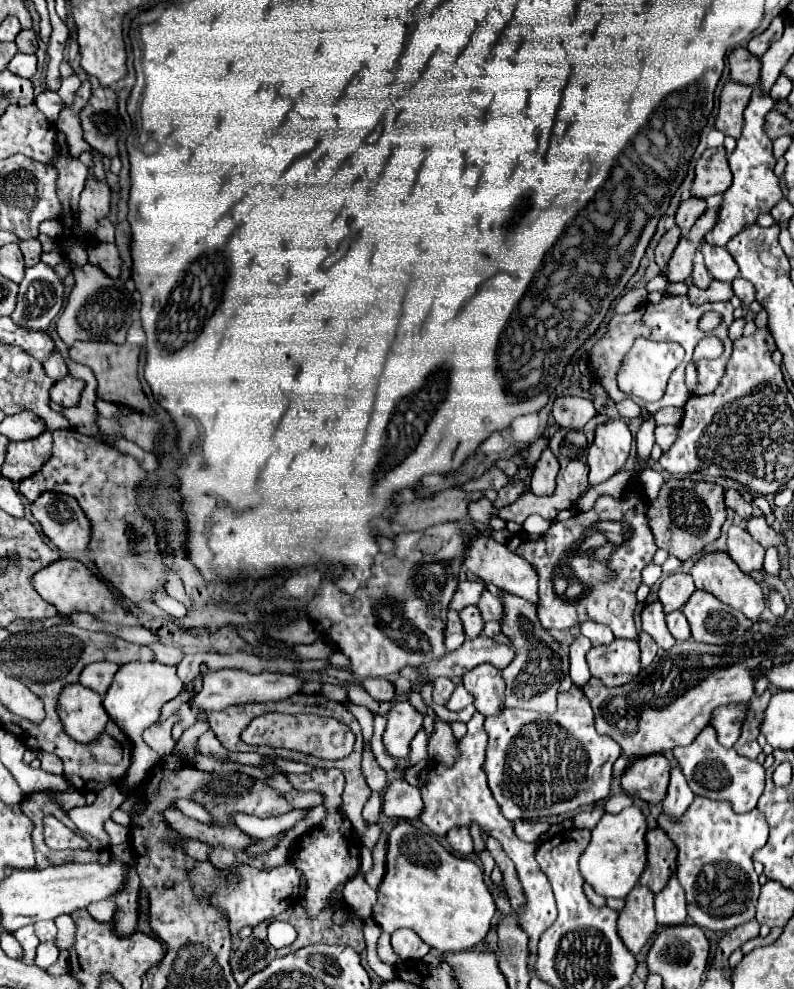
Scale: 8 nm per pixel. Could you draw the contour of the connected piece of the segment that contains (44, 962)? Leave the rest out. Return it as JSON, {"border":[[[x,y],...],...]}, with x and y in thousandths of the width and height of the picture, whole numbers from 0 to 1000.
{"border":[[[60,951],[60,953],[50,953],[48,956],[48,960],[45,960],[45,976],[50,978],[50,980],[60,980],[63,976],[68,976],[71,972],[73,972],[73,958],[71,958],[71,953],[68,951]]]}

